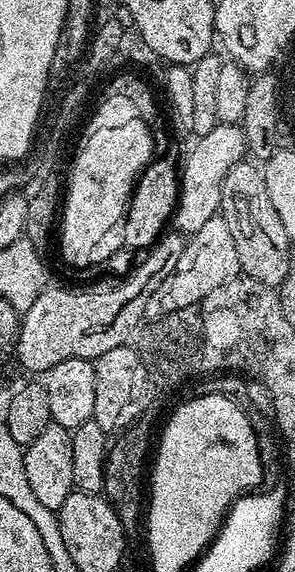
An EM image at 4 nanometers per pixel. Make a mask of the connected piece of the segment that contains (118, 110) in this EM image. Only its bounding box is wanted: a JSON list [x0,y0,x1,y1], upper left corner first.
[57,99,153,267]

